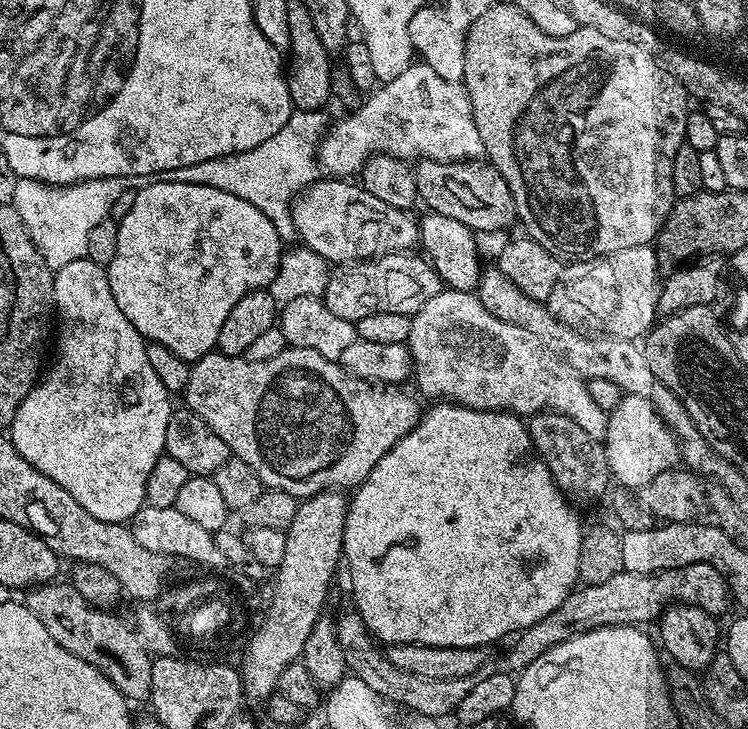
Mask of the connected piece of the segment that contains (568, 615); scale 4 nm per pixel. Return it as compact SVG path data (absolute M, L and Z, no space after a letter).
M692 564L677 571L660 571L653 575L646 573L630 573L622 571L614 574L606 582L586 584L577 587L542 622L525 628L520 640L513 646L503 667L509 673L516 674L530 662L534 662L546 650L574 638L578 634L586 634L599 628L622 628L625 626L648 626L657 619L666 603L680 599L687 604L706 610L710 615L719 617L730 606L730 593L727 580L719 567L712 564Z

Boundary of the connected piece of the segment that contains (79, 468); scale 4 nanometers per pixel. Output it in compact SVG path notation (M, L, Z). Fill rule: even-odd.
M87 258L78 262L70 262L70 266L62 266L55 269L52 278L52 299L55 311L58 313L58 328L60 324L60 337L56 340L56 356L60 361L52 369L43 373L42 379L37 382L30 394L18 406L18 414L14 414L14 422L10 425L10 439L18 454L30 462L46 478L58 482L82 510L90 510L94 518L102 518L102 522L114 522L124 524L131 521L134 514L138 514L140 508L145 507L144 495L146 494L146 478L150 478L150 470L154 470L154 462L158 462L160 456L165 455L164 443L166 442L166 422L170 422L174 411L174 404L171 404L170 394L162 382L158 382L158 374L154 374L154 369L150 367L150 358L146 358L148 344L144 337L134 330L130 318L118 310L118 302L114 302L114 294L110 291L108 273L103 267L96 265Z

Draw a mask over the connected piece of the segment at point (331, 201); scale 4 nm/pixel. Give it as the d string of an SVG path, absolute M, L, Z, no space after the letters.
M340 178L319 179L306 194L301 195L295 203L292 220L296 223L297 235L309 244L315 255L327 260L329 265L335 266L345 262L359 262L374 260L377 256L390 256L403 253L421 243L421 225L408 217L405 210L387 205L381 199L368 193L364 187L356 182L345 182Z

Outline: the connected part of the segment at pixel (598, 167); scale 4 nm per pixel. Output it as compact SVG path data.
M493 2L488 10L475 19L466 34L462 83L468 91L474 126L478 126L478 138L482 138L487 163L493 164L502 174L502 178L506 178L510 194L514 194L519 223L528 231L531 240L546 246L550 254L575 262L634 246L651 245L659 237L660 227L672 213L672 205L678 199L672 171L674 154L678 154L684 144L690 97L688 89L652 53L634 42L618 42L618 38L606 38L606 34L598 34L598 30L593 28L578 26L574 34L566 34L566 38L550 38L550 34L542 34L542 30L538 30L538 26L534 26L534 22L530 22L530 18L526 18L522 10L518 10L516 3Z

